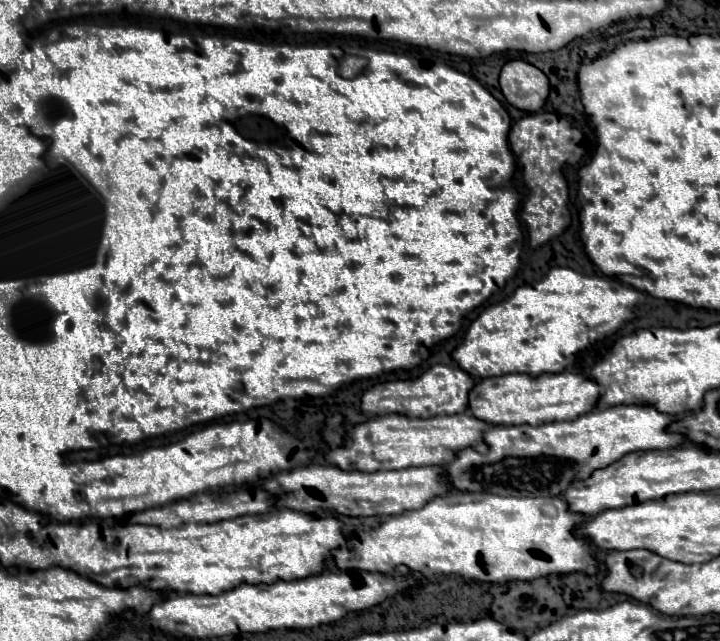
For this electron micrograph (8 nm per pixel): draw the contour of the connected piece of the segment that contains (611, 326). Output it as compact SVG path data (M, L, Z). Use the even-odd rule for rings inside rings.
M553 267L541 281L523 285L515 289L515 293L505 301L483 309L481 315L469 325L465 341L453 349L451 359L475 379L507 373L525 373L529 377L539 377L543 373L563 373L567 365L575 363L583 351L611 339L619 327L633 317L633 309L643 303L643 299L643 293L621 283L619 279L605 279L599 275L587 277L567 267Z

